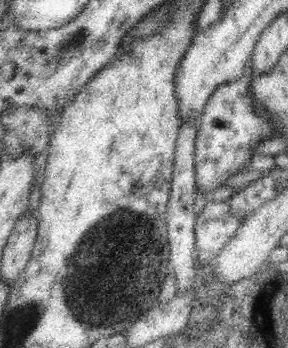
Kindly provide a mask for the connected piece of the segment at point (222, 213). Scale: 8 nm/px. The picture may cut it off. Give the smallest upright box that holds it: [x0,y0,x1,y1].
[195,200,242,266]

